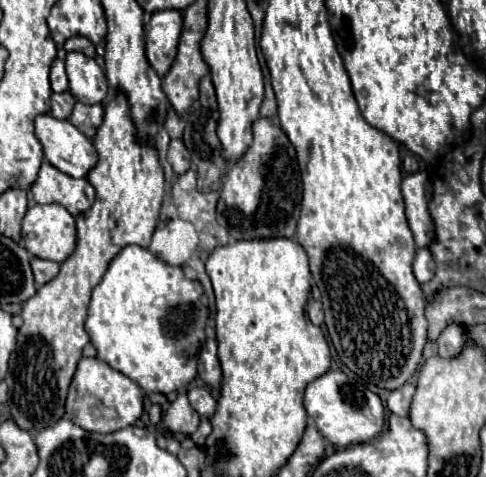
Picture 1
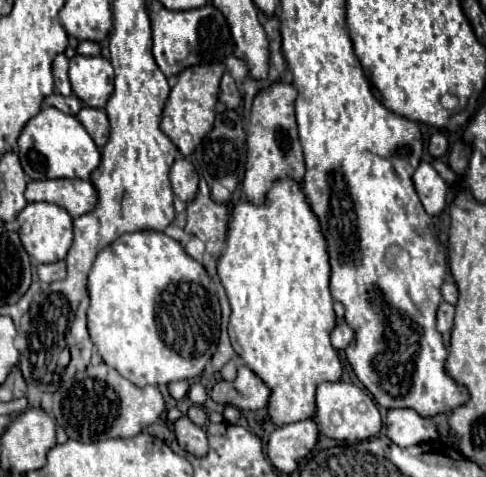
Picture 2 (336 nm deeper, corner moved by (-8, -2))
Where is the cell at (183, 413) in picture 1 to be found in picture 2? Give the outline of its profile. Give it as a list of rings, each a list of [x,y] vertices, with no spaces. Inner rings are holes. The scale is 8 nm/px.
[[[180,417],[176,423],[176,439],[180,443],[182,449],[186,449],[188,453],[196,455],[196,457],[204,457],[208,453],[208,439],[206,439],[206,431],[198,425],[194,425],[188,417]]]

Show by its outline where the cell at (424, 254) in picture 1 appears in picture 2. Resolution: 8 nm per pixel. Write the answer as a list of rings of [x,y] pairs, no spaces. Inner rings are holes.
[[[446,281],[446,283],[442,285],[442,297],[444,297],[446,303],[456,305],[456,301],[458,301],[458,287],[456,287],[454,281]]]

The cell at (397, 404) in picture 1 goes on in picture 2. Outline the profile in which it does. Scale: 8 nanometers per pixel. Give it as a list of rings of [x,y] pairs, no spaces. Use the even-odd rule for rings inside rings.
[[[390,409],[386,427],[388,439],[398,447],[420,445],[438,437],[438,429],[432,419],[424,419],[412,409]]]

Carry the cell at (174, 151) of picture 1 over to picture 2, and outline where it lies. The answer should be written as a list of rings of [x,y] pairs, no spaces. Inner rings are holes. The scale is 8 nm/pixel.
[[[178,159],[172,165],[170,181],[172,181],[174,195],[180,201],[188,203],[188,201],[192,201],[196,197],[196,193],[198,193],[198,173],[196,173],[194,165],[188,159]]]

